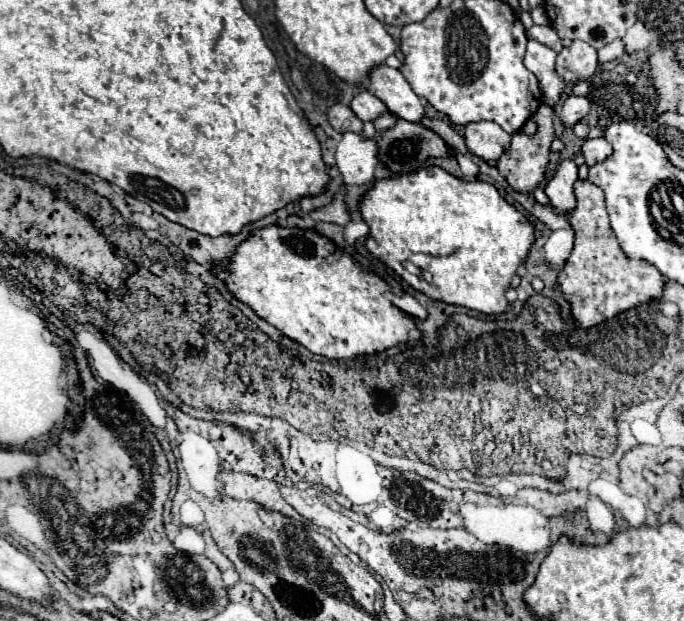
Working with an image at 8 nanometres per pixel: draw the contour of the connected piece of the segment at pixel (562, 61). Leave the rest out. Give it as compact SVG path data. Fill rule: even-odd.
M574 40L572 46L562 48L556 58L556 72L568 84L590 80L596 72L596 66L596 50L582 40Z

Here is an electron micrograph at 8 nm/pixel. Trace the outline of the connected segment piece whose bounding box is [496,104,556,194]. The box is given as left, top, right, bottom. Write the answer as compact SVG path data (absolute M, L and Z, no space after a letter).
M544 104L544 128L538 128L532 136L522 134L522 132L514 134L510 148L500 156L500 160L496 164L498 172L506 178L506 182L512 186L512 190L530 194L546 178L546 170L548 170L548 162L550 162L550 144L554 138L556 138L554 108L550 108L550 104Z

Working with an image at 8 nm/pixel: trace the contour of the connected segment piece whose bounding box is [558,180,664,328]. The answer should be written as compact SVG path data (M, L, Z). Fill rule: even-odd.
M578 180L574 184L574 196L576 208L566 214L566 220L574 230L574 250L558 272L558 286L568 302L570 318L582 328L592 328L630 308L658 302L664 292L664 278L648 262L630 260L622 252L614 230L610 228L602 190L590 180Z

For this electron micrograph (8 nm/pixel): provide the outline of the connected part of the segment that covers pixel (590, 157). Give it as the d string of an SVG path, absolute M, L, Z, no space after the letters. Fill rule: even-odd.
M594 138L594 140L584 140L582 146L582 154L586 158L588 166L594 166L596 162L602 162L604 158L608 158L612 152L610 144L604 138Z

